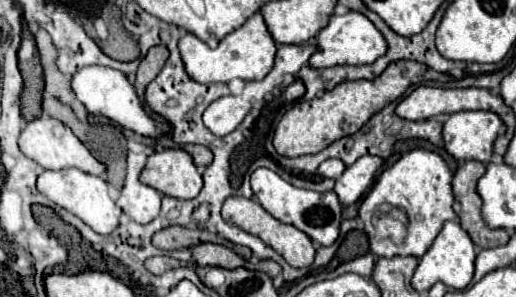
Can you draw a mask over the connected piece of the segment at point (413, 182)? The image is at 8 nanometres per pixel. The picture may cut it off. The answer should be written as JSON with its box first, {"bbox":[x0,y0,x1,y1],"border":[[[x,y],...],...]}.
{"bbox":[359,149,455,257],"border":[[[425,149],[409,151],[393,167],[385,169],[381,173],[375,187],[371,189],[371,193],[363,199],[363,203],[359,207],[359,217],[363,219],[365,227],[371,227],[371,215],[383,203],[393,205],[393,207],[403,207],[403,211],[409,217],[407,237],[399,245],[393,245],[391,241],[375,241],[375,239],[371,239],[371,233],[367,233],[373,253],[379,257],[393,257],[393,255],[423,257],[425,251],[435,241],[435,237],[439,235],[443,223],[447,219],[455,219],[453,201],[455,201],[455,197],[453,197],[453,189],[451,189],[451,171],[449,171],[447,163],[433,151],[425,151]]]}

